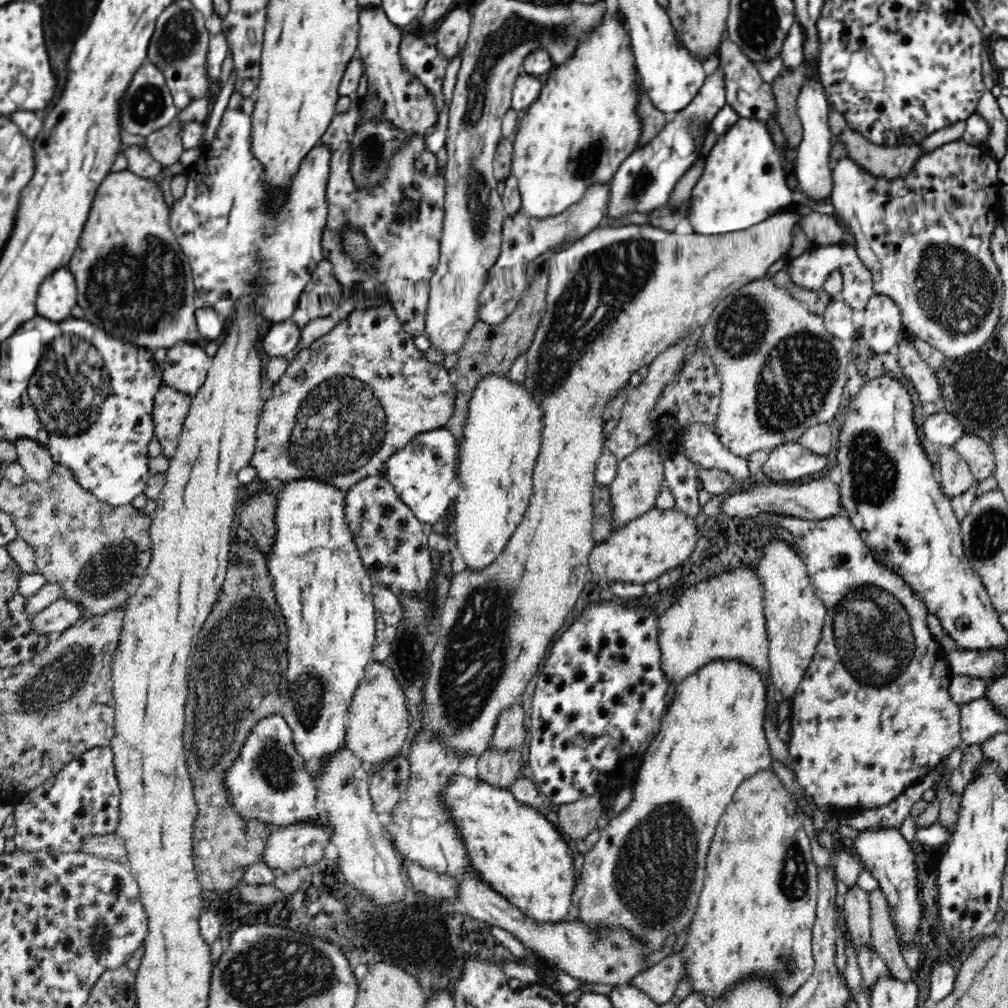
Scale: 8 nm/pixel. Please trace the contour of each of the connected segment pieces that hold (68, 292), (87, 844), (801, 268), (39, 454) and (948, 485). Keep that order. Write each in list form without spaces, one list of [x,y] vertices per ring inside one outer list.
[[[68,265],[55,270],[40,285],[36,312],[54,322],[60,322],[77,304],[77,284]]]
[[[115,832],[84,837],[79,849],[96,856],[98,859],[109,859],[113,862],[128,864],[127,850],[123,838]]]
[[[847,243],[846,246],[831,245],[824,247],[811,245],[803,255],[793,261],[788,261],[786,269],[795,285],[808,290],[822,288],[828,274],[834,272],[834,270],[840,272],[842,288],[839,299],[852,307],[852,323],[856,329],[860,329],[865,320],[865,307],[869,298],[874,295],[874,283],[872,283],[871,272],[864,266],[853,246]]]
[[[22,438],[20,442],[16,442],[15,447],[17,462],[24,469],[29,481],[42,484],[50,480],[50,474],[54,472],[56,463],[41,443]]]
[[[954,447],[944,448],[939,455],[942,491],[948,498],[964,494],[976,481],[964,457]]]

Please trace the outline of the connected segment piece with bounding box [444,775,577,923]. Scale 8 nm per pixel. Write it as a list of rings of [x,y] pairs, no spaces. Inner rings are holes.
[[[454,776],[444,797],[482,878],[534,921],[564,921],[577,882],[573,854],[560,829],[532,805],[518,802],[509,788],[492,786],[480,777]]]

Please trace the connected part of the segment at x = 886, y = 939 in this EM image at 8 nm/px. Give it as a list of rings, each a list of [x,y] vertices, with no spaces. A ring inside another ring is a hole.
[[[880,887],[868,893],[870,893],[872,941],[875,951],[882,957],[893,978],[910,981],[913,970],[906,964],[899,949],[899,938],[890,917],[890,901]]]

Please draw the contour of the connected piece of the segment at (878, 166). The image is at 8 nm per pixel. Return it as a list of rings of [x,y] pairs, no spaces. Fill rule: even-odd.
[[[847,131],[833,138],[844,147],[846,158],[874,178],[900,179],[910,175],[929,152],[918,146],[882,146],[870,143],[858,132]]]

